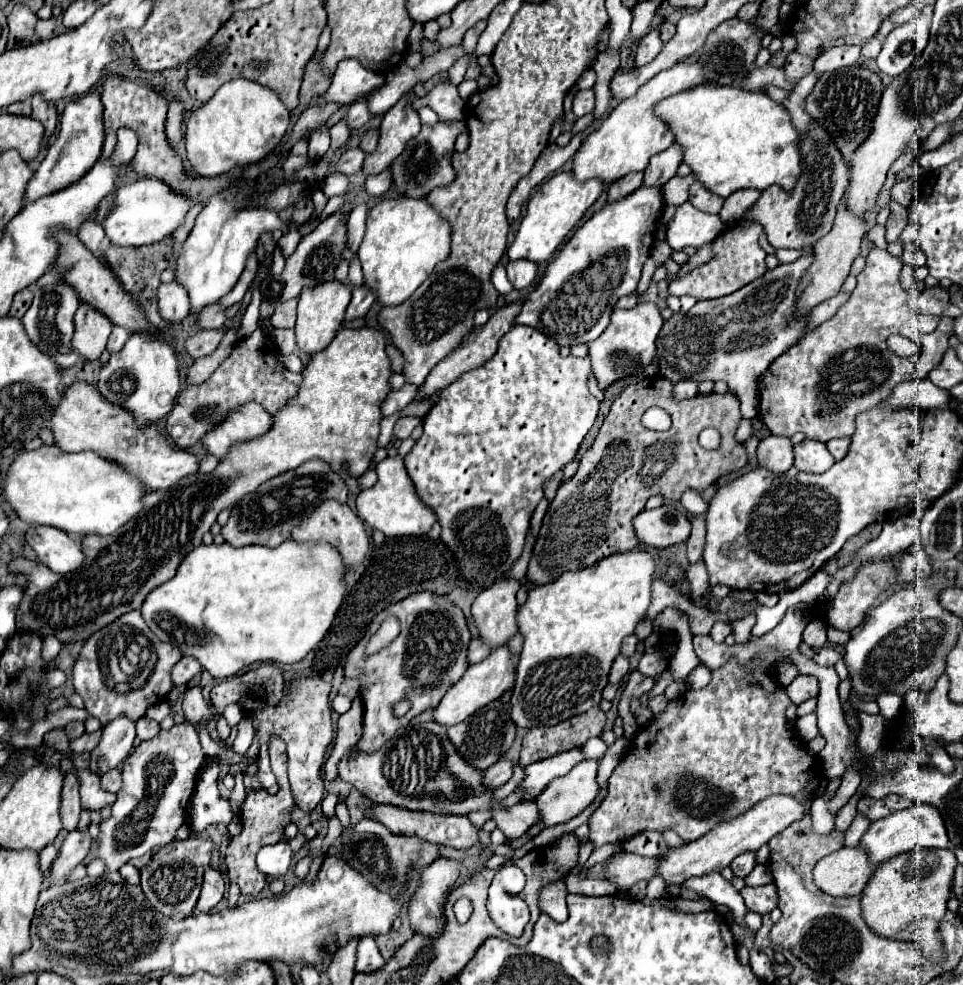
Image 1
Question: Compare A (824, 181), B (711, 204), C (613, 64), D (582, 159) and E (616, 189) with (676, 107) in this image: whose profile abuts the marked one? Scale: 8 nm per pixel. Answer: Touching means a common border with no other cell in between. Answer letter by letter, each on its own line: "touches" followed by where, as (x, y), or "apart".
A: touches (799, 176)
B: touches (710, 189)
C: apart
D: touches (668, 97)
E: apart

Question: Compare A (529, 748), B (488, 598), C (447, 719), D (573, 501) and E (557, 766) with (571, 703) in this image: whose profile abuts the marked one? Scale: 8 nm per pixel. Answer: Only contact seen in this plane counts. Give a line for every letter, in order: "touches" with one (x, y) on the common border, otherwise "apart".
A: touches (563, 720)
B: touches (516, 619)
C: touches (516, 677)
D: touches (586, 566)
E: apart

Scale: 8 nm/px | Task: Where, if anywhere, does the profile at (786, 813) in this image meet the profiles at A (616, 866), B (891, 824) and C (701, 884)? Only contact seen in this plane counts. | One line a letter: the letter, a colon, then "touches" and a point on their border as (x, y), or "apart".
A: touches (658, 866)
B: apart
C: touches (699, 876)

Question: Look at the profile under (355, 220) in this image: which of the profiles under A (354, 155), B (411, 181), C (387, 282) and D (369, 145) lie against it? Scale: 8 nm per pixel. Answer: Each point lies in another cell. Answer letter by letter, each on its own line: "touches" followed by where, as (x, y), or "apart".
A: apart
B: apart
C: touches (364, 233)
D: apart

